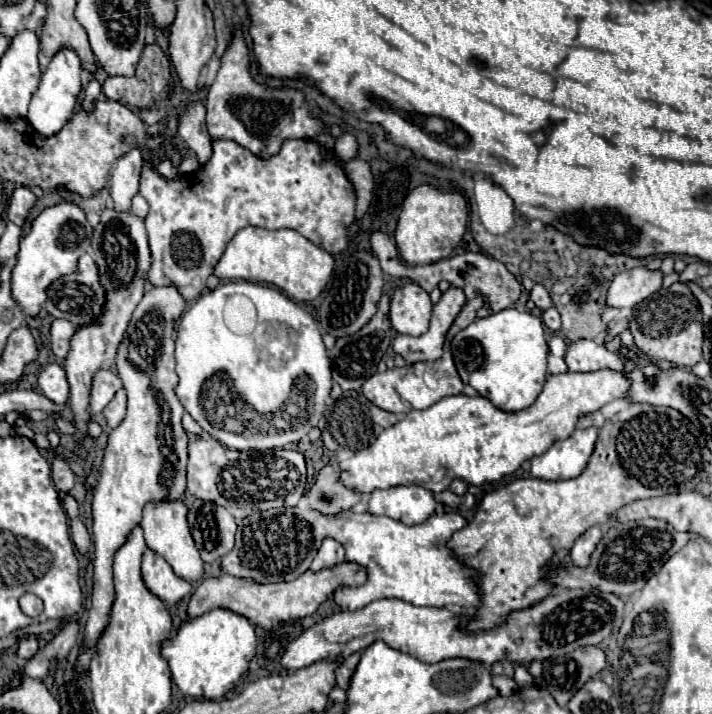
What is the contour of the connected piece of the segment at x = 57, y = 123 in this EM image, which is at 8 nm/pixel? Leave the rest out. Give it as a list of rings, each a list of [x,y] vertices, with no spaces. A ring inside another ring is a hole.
[[[59,50],[53,60],[49,62],[49,66],[45,68],[39,88],[31,98],[29,104],[29,114],[27,114],[27,122],[31,124],[31,128],[39,134],[39,136],[55,136],[65,124],[67,120],[73,116],[75,112],[75,104],[77,104],[77,96],[81,92],[81,62],[77,58],[77,54],[73,50]]]

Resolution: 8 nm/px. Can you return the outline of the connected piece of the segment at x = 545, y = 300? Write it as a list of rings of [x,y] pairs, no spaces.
[[[535,284],[535,286],[533,286],[531,300],[533,300],[533,304],[535,304],[539,310],[547,310],[547,308],[553,306],[553,302],[551,302],[551,298],[549,298],[549,292],[547,292],[547,288],[545,288],[543,284]]]

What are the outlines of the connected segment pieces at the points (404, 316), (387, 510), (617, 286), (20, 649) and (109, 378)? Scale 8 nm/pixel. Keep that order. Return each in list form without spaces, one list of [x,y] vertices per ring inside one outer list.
[[[409,282],[403,288],[395,290],[391,298],[391,310],[389,310],[391,326],[401,334],[421,336],[429,328],[431,308],[433,304],[429,294],[417,284]]]
[[[395,486],[389,490],[375,490],[369,496],[369,514],[375,516],[389,516],[393,520],[399,520],[407,526],[411,524],[423,524],[433,512],[435,512],[435,498],[429,490],[419,488],[419,486]]]
[[[647,268],[625,270],[611,280],[611,288],[607,290],[607,306],[633,308],[657,292],[663,278],[661,272],[649,272]]]
[[[29,636],[29,638],[23,638],[17,646],[17,656],[23,658],[23,660],[29,660],[35,652],[39,650],[39,638],[37,636]]]
[[[99,370],[93,378],[93,390],[91,390],[91,412],[99,414],[115,396],[117,390],[123,388],[123,382],[117,374],[111,370]]]

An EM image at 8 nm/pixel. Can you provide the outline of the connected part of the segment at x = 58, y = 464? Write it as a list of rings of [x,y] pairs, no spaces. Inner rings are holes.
[[[55,456],[55,460],[53,460],[53,472],[51,472],[51,476],[53,476],[55,486],[61,492],[69,492],[73,488],[73,484],[75,484],[75,474],[67,466],[67,462],[61,460],[59,456]]]

